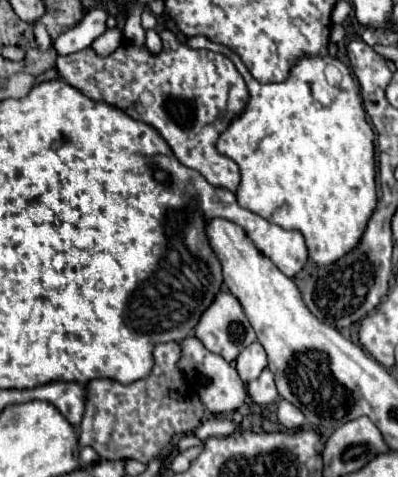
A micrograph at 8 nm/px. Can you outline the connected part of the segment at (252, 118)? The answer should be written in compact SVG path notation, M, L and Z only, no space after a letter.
M191 36L185 44L189 48L209 48L231 58L237 70L243 74L249 90L245 108L229 122L229 128L221 132L217 140L219 154L235 160L241 170L241 184L235 192L237 202L281 228L299 230L305 236L309 258L317 266L327 266L353 250L365 230L371 212L377 206L377 190L373 160L375 134L365 118L359 84L351 76L349 68L331 56L301 56L285 82L261 84L243 66L239 56L227 46L215 44L205 36Z

